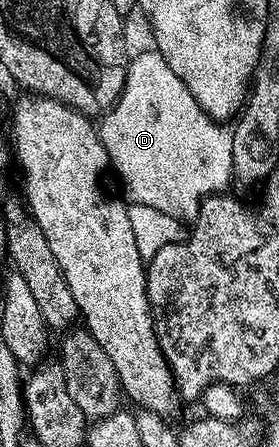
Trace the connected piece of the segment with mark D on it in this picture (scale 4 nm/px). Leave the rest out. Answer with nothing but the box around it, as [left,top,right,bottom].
[98,51,234,223]

